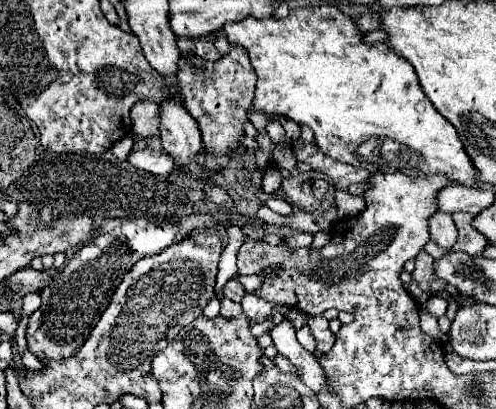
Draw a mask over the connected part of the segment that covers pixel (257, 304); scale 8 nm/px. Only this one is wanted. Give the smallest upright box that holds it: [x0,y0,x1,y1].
[241,294,275,324]

